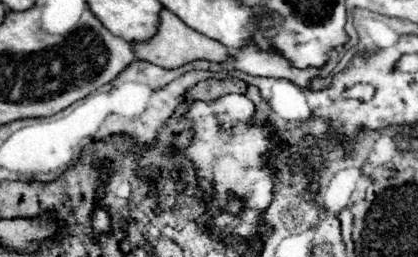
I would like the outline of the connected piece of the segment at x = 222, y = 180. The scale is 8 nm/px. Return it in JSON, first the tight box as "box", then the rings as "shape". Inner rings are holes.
{"box":[185,94,271,240],"shape":[[[229,94],[219,98],[213,104],[203,104],[195,102],[191,106],[189,118],[195,124],[195,140],[193,144],[185,150],[185,154],[195,162],[197,174],[203,178],[201,190],[203,190],[203,200],[207,204],[213,204],[221,208],[229,200],[229,192],[237,192],[245,200],[245,212],[241,216],[229,216],[229,214],[217,214],[215,218],[205,216],[205,220],[215,226],[221,232],[227,232],[231,236],[243,236],[249,240],[259,224],[259,214],[271,204],[271,172],[265,170],[265,164],[261,156],[269,150],[271,140],[269,140],[269,128],[259,128],[259,126],[249,126],[247,120],[253,114],[253,104],[247,96],[241,94]],[[211,190],[215,190],[215,198],[211,198]]]}

